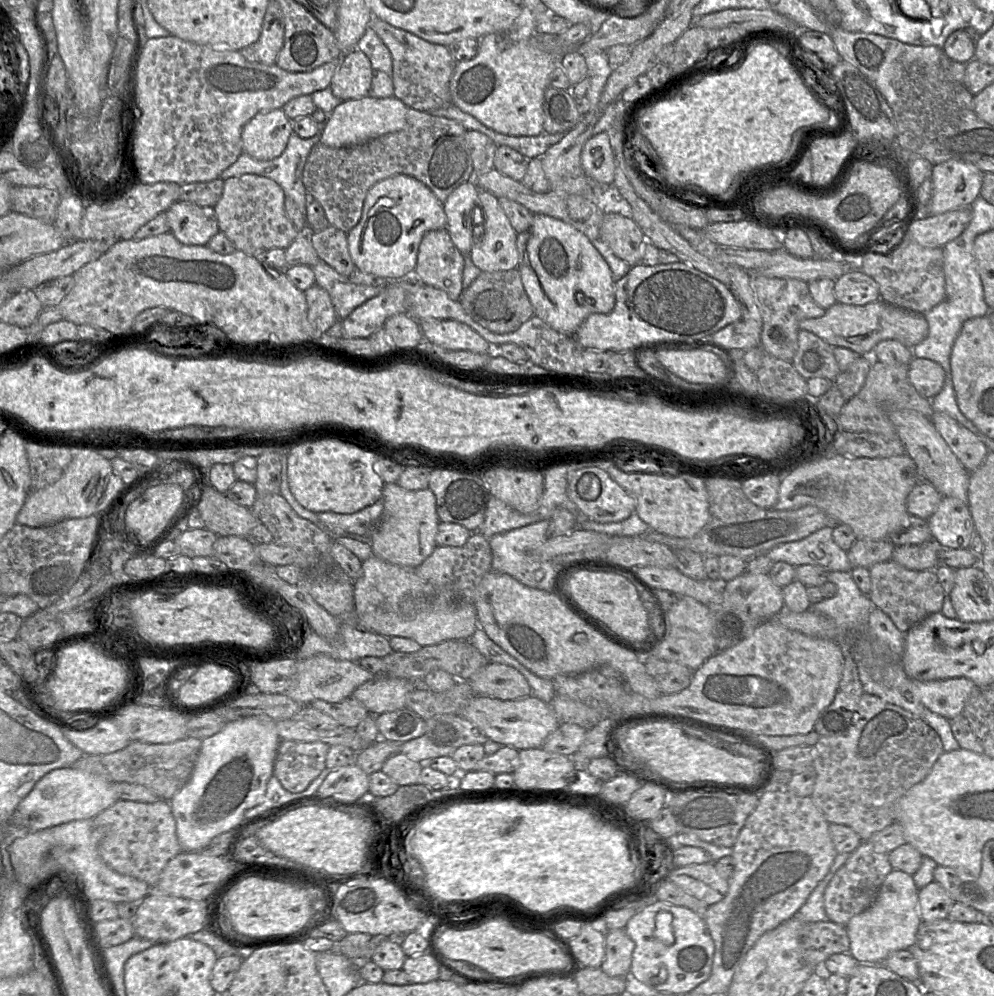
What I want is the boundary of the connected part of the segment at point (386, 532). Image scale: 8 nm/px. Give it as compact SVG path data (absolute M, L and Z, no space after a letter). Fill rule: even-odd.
M396 483L385 484L382 490L383 512L369 532L374 556L391 564L415 569L437 547L435 537L440 520L436 512L436 496L430 489L406 490Z

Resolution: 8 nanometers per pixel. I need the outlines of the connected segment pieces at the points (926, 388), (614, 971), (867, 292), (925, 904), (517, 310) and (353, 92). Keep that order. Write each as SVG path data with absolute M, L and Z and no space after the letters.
M913 357L908 364L908 378L921 396L932 399L944 385L945 372L933 360Z
M625 929L606 930L605 955L600 969L611 977L625 977L630 972L635 943Z
M858 268L835 281L834 294L837 302L851 305L865 305L881 299L878 283Z
M933 881L919 889L919 913L923 922L933 922L947 919L955 901L948 892Z
M517 268L482 272L467 289L463 290L459 301L465 312L475 322L496 334L514 332L535 316L534 308L523 287Z
M357 48L343 54L329 88L342 101L370 94L374 69L369 58Z

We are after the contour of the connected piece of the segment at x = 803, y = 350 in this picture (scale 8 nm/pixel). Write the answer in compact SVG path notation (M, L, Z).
M806 330L798 332L798 347L791 362L806 380L820 377L835 381L840 373L833 347Z

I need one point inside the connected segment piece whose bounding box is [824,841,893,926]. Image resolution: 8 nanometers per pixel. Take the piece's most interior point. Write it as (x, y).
(855, 886)

